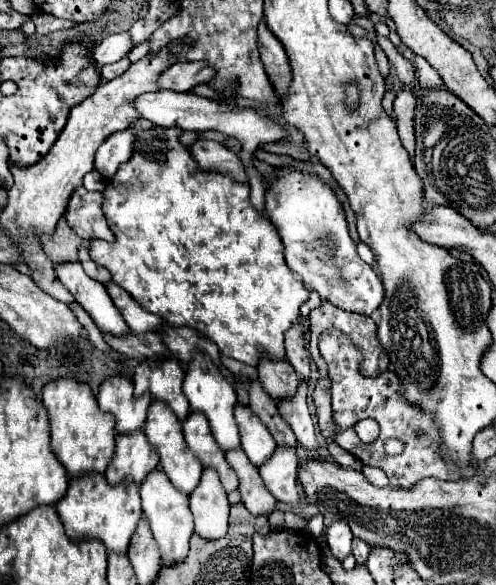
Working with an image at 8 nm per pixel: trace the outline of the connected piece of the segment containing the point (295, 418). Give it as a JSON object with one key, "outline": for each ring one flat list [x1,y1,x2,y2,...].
{"outline":[[300,380,296,394,280,400,278,410,280,410,280,416,292,426,298,442,308,450,316,450,318,440,314,436,312,416,306,406,306,392,308,392,308,380]]}

